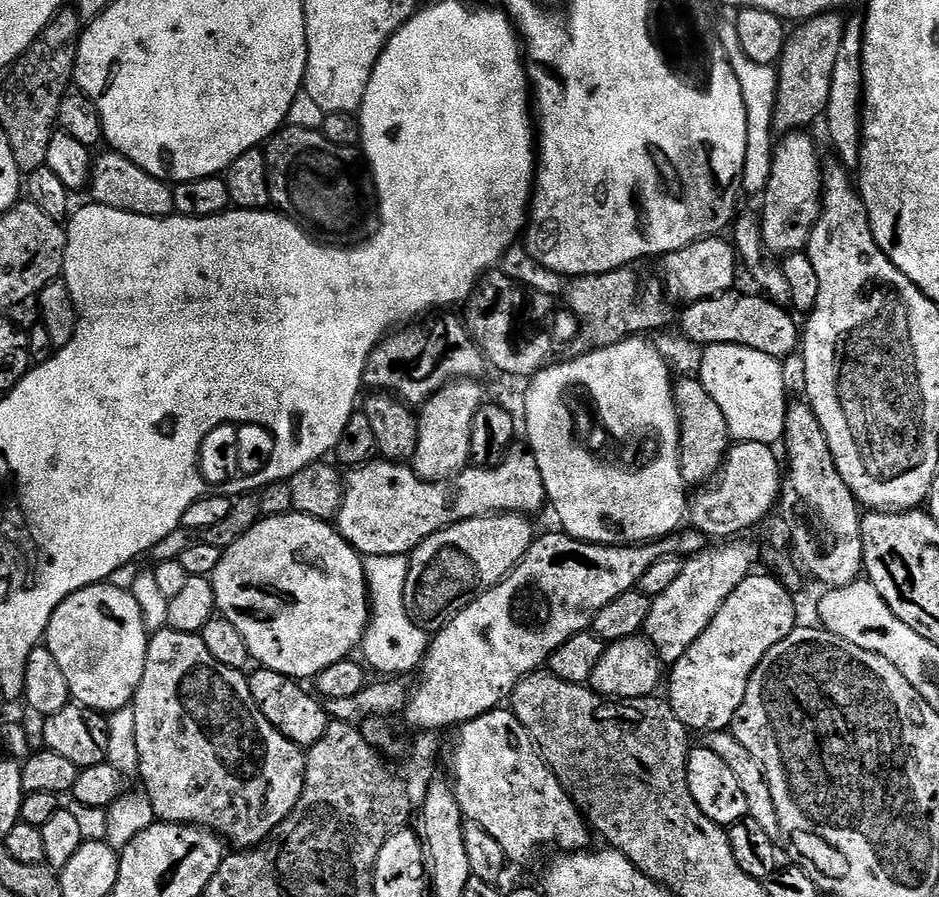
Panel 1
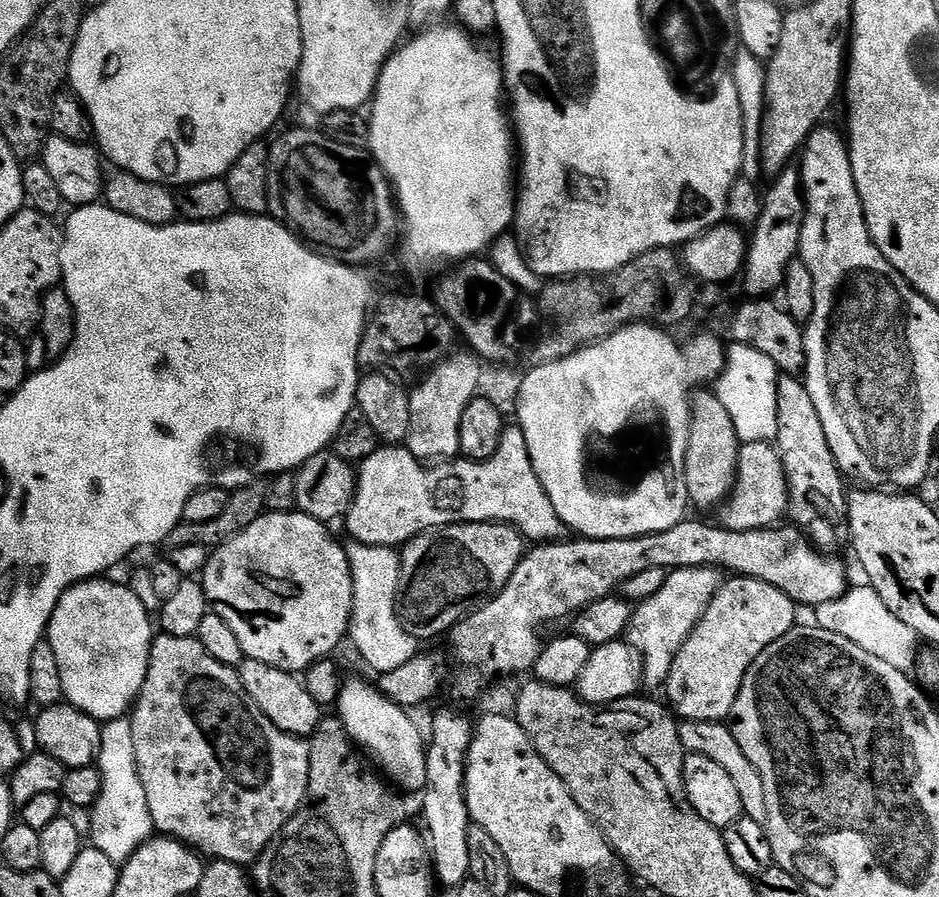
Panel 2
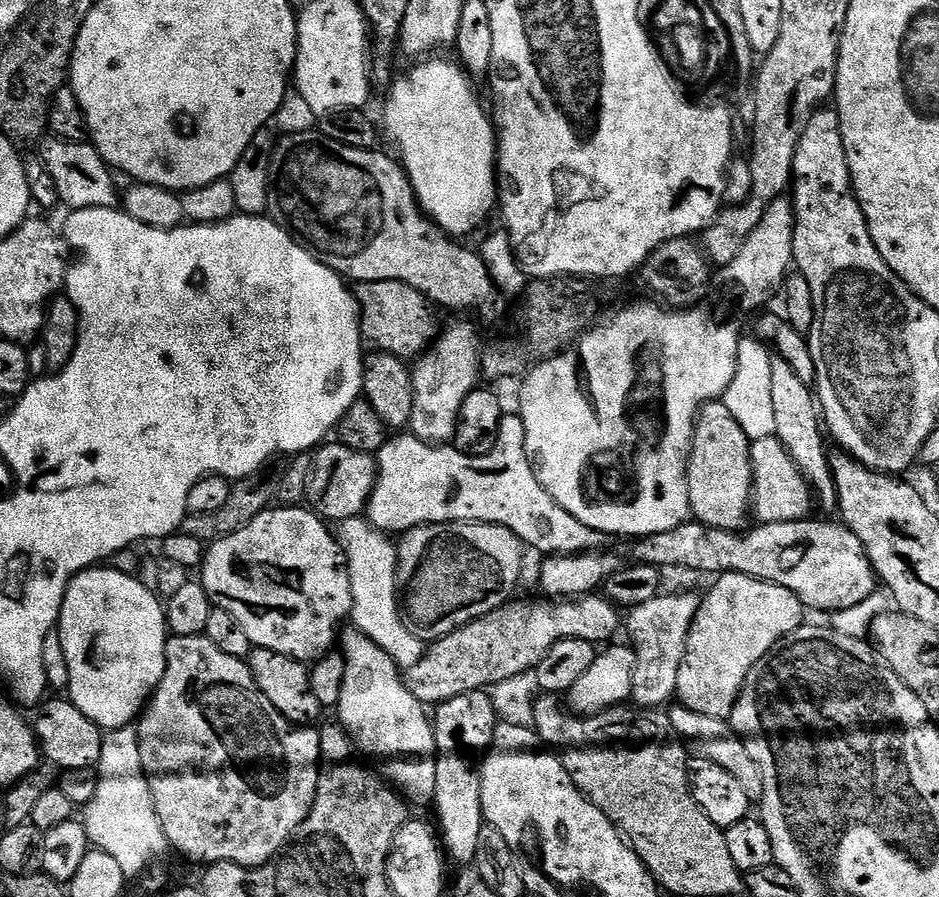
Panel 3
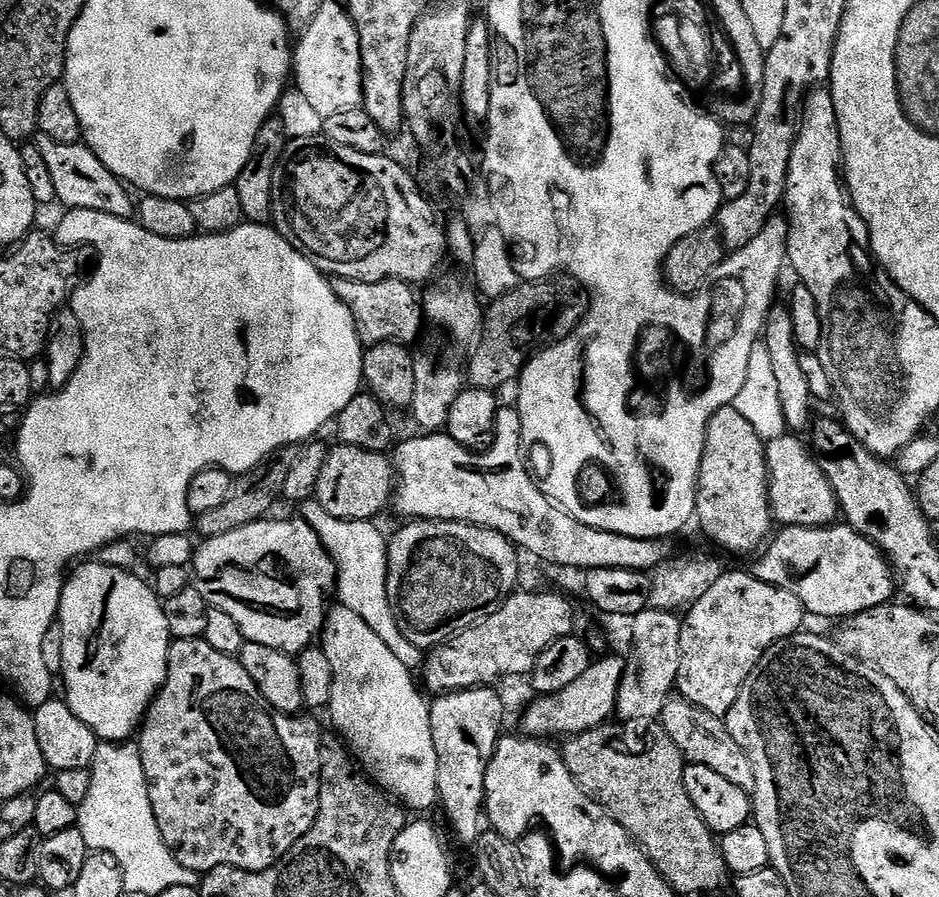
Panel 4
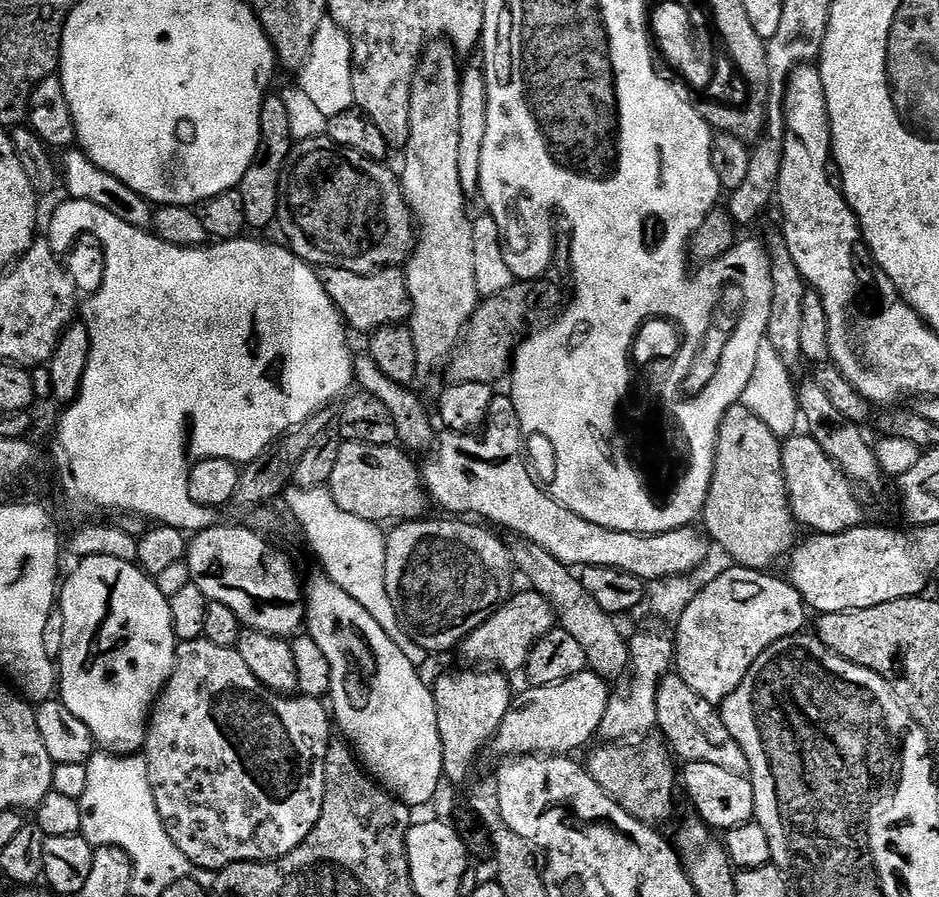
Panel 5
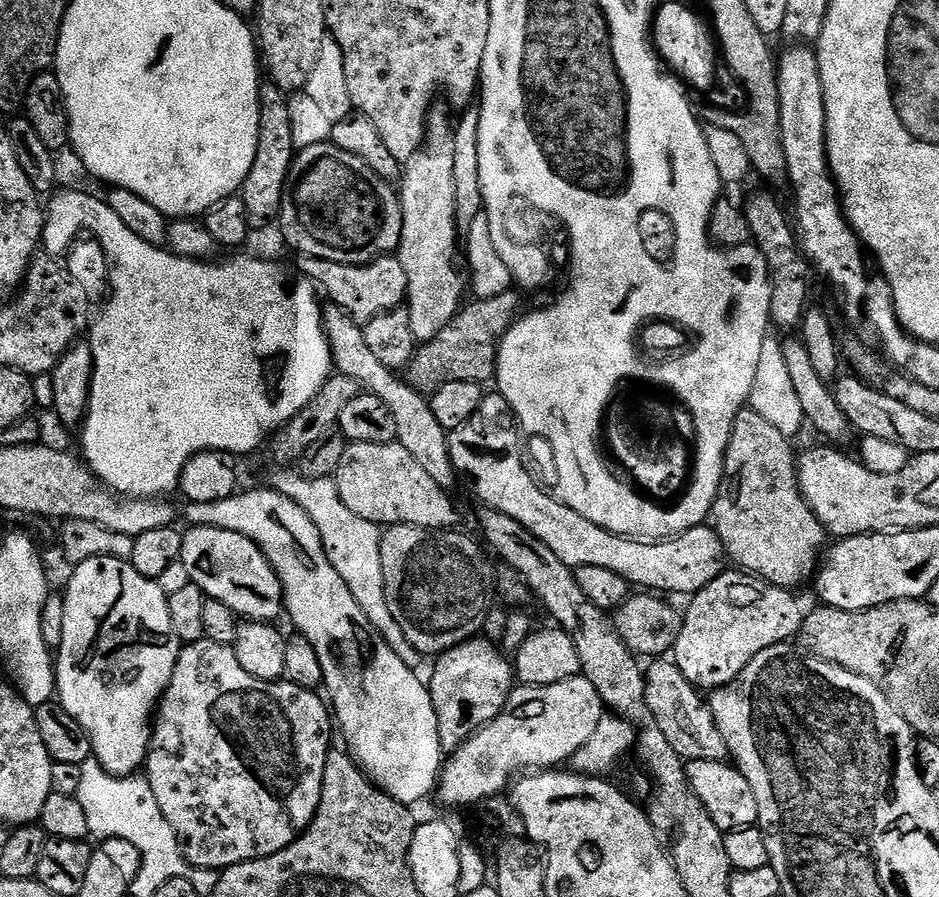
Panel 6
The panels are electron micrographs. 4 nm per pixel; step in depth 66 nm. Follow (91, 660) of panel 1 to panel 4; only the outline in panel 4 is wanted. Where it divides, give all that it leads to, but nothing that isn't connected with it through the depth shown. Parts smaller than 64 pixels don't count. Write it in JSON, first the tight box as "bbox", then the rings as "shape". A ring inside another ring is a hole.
{"bbox":[58,562,173,742],"shape":[[[84,562],[79,565],[80,569],[76,573],[69,575],[64,581],[64,589],[60,595],[60,611],[58,613],[58,626],[64,635],[64,666],[62,669],[62,677],[64,676],[64,692],[70,710],[74,710],[74,714],[78,714],[78,718],[82,718],[82,722],[86,722],[86,726],[90,726],[90,730],[94,730],[97,741],[100,742],[128,742],[137,735],[138,729],[141,727],[142,721],[148,714],[148,708],[152,705],[152,701],[160,692],[160,688],[166,682],[168,677],[168,649],[173,641],[170,630],[166,626],[166,614],[164,613],[164,605],[159,596],[156,595],[153,585],[146,584],[143,579],[135,577],[134,574],[127,573],[125,569],[116,569],[112,565],[106,565],[103,562],[97,564],[88,564],[92,562]]]}

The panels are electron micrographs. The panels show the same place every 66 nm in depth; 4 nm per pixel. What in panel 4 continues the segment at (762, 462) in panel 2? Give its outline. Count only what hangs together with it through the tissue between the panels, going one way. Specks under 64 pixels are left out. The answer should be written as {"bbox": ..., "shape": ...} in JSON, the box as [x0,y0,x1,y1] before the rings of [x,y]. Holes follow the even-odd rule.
{"bbox":[764,434,841,528],"shape":[[[785,434],[767,441],[764,453],[768,463],[768,501],[773,517],[790,528],[826,528],[835,525],[841,515],[840,504],[813,449],[800,439],[799,435]]]}

